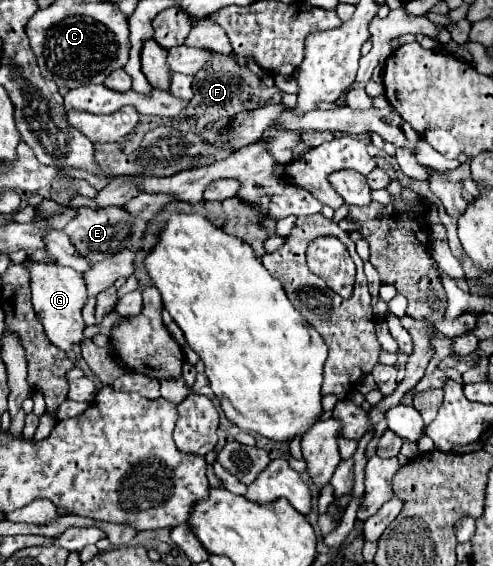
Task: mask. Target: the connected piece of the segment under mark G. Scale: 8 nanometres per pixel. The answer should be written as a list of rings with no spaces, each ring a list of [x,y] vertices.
[[[29,262],[27,268],[31,270],[33,310],[39,316],[49,342],[59,346],[63,352],[71,352],[73,344],[81,344],[85,340],[83,330],[87,324],[83,322],[81,310],[87,304],[87,288],[83,284],[83,278],[77,272],[73,272],[71,268],[59,266],[55,262],[49,262],[49,264]]]

